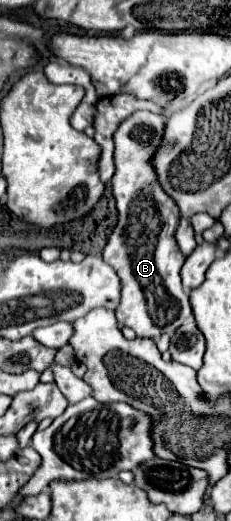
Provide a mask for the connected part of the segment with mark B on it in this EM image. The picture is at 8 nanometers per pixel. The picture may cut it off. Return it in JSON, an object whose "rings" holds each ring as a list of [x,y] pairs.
{"rings":[[[138,110],[114,132],[116,172],[112,192],[118,206],[118,226],[102,252],[102,258],[116,270],[122,284],[120,306],[116,308],[118,324],[148,338],[172,334],[192,314],[178,274],[186,260],[174,238],[180,210],[160,186],[152,166],[152,158],[164,136],[164,126],[166,120],[162,114]]]}

